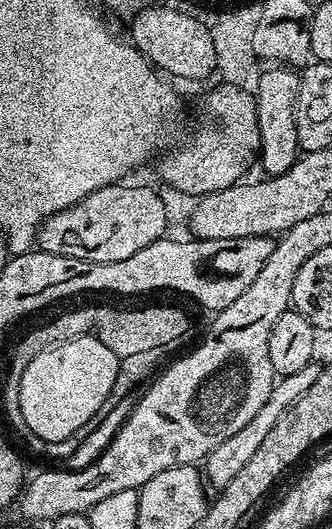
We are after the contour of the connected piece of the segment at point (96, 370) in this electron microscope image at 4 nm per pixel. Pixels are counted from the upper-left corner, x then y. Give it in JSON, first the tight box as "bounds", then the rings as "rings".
{"bounds":[20,336,119,441],"rings":[[[91,336],[77,337],[36,355],[20,379],[20,409],[28,427],[44,441],[66,439],[83,427],[108,399],[119,360],[100,339]]]}

